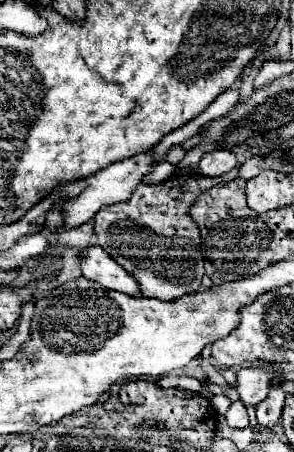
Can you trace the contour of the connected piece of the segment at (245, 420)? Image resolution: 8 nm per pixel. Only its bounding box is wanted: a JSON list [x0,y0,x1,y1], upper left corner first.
[225,402,249,429]

